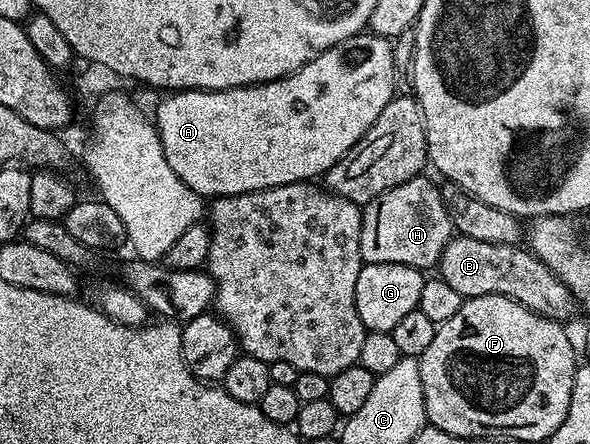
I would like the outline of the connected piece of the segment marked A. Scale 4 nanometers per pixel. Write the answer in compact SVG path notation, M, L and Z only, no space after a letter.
M367 30L324 50L290 76L281 76L266 84L215 92L207 92L205 88L171 91L167 100L159 102L158 113L152 116L168 166L203 198L248 194L325 177L326 171L343 160L352 146L364 138L372 122L380 118L380 110L394 99L393 48L387 37L375 36Z

